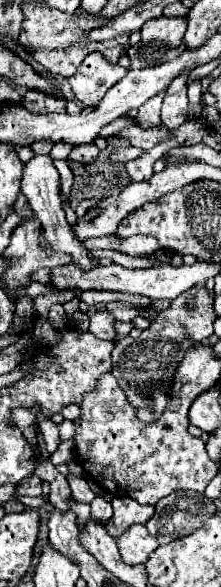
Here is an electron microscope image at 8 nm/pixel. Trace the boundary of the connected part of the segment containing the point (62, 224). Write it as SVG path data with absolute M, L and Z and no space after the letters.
M34 156L30 162L24 164L24 176L22 176L22 194L28 198L28 204L34 212L34 216L42 222L42 228L44 228L44 238L50 242L50 246L56 250L56 252L68 252L72 254L74 262L88 270L88 268L94 268L96 266L96 258L92 258L88 254L88 250L84 248L84 244L80 240L76 240L74 232L72 232L72 226L66 222L64 218L64 210L62 210L62 204L60 204L60 196L58 196L58 186L60 186L60 176L58 176L58 170L54 168L52 164L52 158L50 156Z

